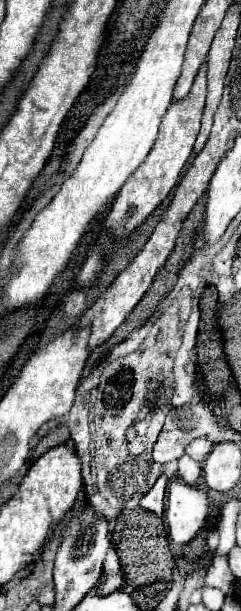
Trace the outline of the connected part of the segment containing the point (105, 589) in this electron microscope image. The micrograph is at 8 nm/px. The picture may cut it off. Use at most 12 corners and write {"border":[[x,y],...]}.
{"border":[[119,573],[103,575],[97,595],[111,595],[123,587]]}

